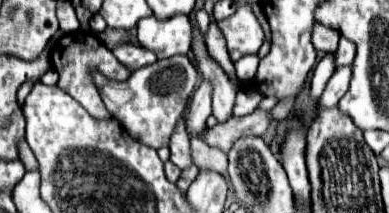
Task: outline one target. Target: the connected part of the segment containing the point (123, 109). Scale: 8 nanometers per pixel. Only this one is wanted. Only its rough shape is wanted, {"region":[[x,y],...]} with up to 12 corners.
{"region":[[175,55],[101,89],[135,141],[169,145],[199,71]]}

